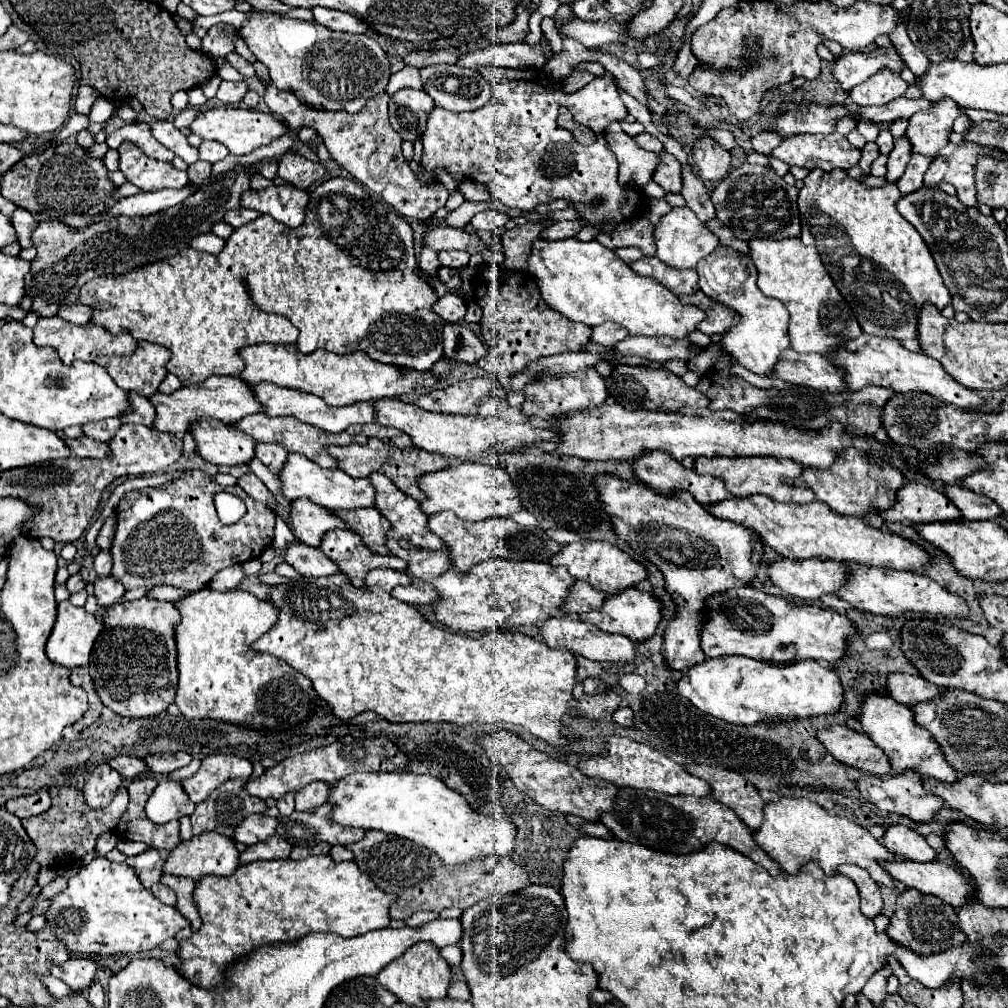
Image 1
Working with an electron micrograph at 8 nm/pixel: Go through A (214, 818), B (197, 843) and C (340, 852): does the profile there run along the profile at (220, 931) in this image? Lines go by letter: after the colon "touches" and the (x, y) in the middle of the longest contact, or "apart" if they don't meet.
A: apart
B: touches (218, 876)
C: touches (338, 862)

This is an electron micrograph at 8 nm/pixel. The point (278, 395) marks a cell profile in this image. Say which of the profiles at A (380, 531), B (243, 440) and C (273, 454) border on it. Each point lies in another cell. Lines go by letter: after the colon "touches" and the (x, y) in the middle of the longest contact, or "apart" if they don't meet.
A: apart
B: apart
C: apart

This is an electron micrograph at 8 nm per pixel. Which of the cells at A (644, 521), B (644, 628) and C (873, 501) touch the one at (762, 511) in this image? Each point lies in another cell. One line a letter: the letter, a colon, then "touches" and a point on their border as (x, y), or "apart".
A: touches (737, 524)
B: apart
C: touches (837, 511)

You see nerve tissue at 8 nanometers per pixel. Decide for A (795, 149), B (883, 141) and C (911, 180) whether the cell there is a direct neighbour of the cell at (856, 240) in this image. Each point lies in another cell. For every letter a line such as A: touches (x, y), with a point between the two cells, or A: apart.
A: touches (830, 170)
B: apart
C: touches (899, 189)

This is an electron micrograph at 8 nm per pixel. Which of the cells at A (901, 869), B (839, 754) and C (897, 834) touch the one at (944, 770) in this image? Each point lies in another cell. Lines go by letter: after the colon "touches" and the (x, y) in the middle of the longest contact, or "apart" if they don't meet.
A: apart
B: touches (880, 749)
C: apart

